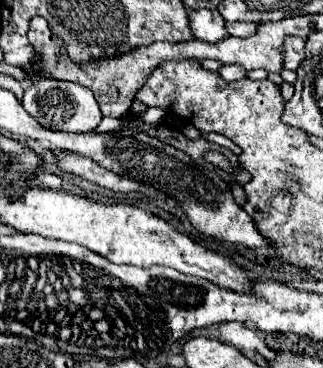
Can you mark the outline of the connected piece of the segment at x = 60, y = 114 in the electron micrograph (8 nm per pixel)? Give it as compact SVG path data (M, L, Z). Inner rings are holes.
M39 80L33 82L23 96L23 108L45 128L63 130L63 132L93 132L103 114L97 106L93 92L75 82L59 82L59 80Z

